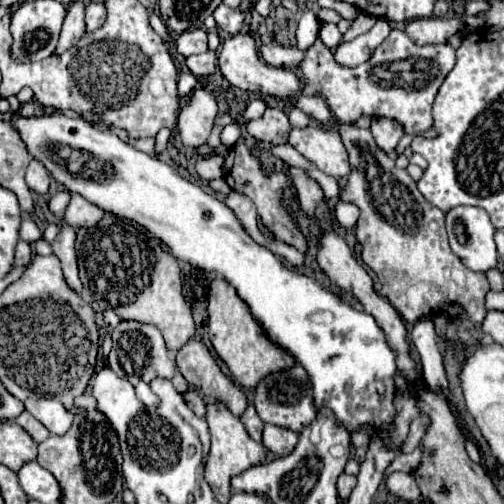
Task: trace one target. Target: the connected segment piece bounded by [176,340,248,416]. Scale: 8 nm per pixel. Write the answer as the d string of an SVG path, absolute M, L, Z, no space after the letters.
M190 340L188 344L184 344L176 354L176 366L202 396L206 396L208 400L222 400L234 416L240 416L244 412L248 400L242 388L238 388L222 374L204 342Z

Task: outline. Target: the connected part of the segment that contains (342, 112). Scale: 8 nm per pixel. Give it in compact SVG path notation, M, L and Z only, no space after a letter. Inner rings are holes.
M392 30L390 36L374 50L368 62L356 68L344 68L334 60L330 48L316 40L308 52L300 70L306 78L304 94L324 94L332 114L338 122L354 124L360 116L384 116L404 126L406 134L418 134L432 128L432 104L434 98L456 64L456 50L450 44L416 46L406 32ZM396 62L396 66L388 66Z

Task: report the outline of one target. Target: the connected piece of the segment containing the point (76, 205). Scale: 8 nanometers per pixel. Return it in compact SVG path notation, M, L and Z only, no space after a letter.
M72 194L72 200L70 200L68 210L66 210L64 216L66 216L66 222L70 226L74 226L76 230L78 228L92 228L100 222L100 218L104 216L104 210L90 204L80 194Z

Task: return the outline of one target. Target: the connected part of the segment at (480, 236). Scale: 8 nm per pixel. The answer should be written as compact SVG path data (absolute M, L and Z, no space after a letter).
M458 206L446 214L446 228L450 248L466 268L482 274L496 268L498 252L494 244L494 226L486 210Z

